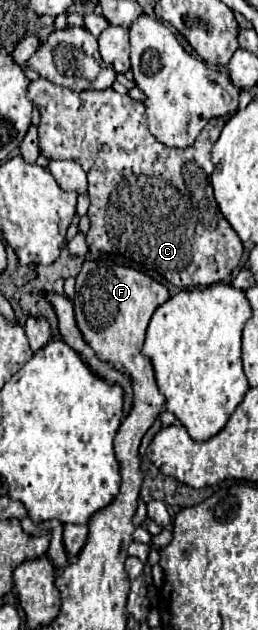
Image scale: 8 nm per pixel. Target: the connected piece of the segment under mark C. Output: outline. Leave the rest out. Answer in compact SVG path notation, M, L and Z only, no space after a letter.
M38 78L30 82L26 94L40 110L40 154L48 160L74 160L88 174L90 232L86 234L86 244L90 252L122 256L130 262L140 264L146 270L160 274L166 282L182 290L210 286L230 276L230 272L238 266L242 258L242 242L234 228L228 224L228 220L222 216L210 184L210 176L214 172L210 150L224 128L224 118L212 118L192 146L168 148L150 134L146 106L140 100L118 94L112 88L74 92L70 88L62 88L44 78Z

